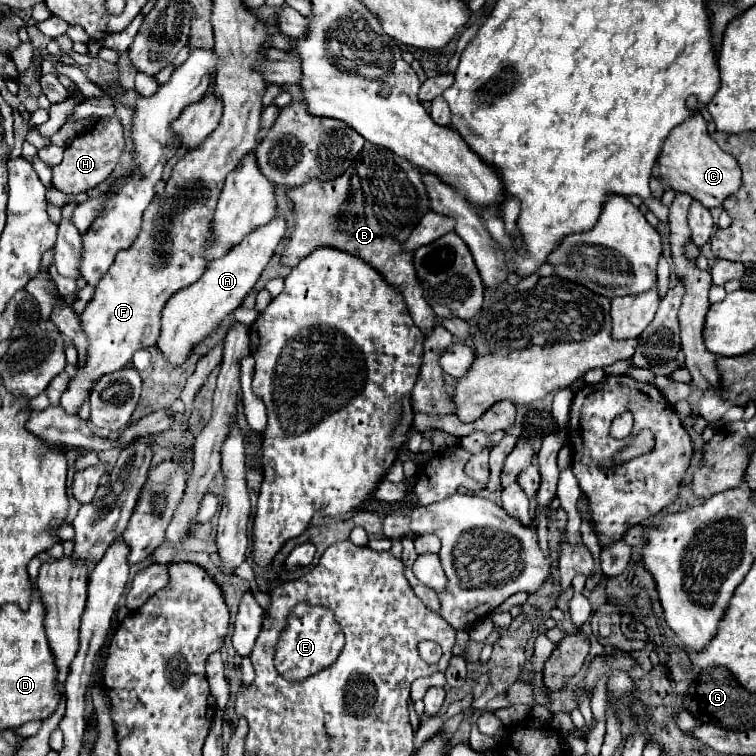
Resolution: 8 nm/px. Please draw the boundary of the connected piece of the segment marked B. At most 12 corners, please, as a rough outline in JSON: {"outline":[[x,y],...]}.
{"outline":[[365,142],[335,180],[287,190],[281,266],[351,252],[399,288],[429,334],[413,254],[431,210],[423,174]]}

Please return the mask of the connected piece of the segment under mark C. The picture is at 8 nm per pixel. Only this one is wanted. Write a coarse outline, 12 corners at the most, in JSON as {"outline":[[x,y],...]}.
{"outline":[[701,114],[667,136],[665,186],[717,208],[741,188],[737,160]]}

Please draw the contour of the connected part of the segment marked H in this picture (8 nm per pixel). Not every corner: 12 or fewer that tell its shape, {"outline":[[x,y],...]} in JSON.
{"outline":[[99,118],[65,148],[55,188],[81,194],[113,172],[125,134]]}

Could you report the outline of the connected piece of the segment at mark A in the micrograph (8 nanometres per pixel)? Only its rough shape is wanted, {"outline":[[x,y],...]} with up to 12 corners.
{"outline":[[275,216],[171,296],[155,344],[181,366],[235,312],[287,230]]}

